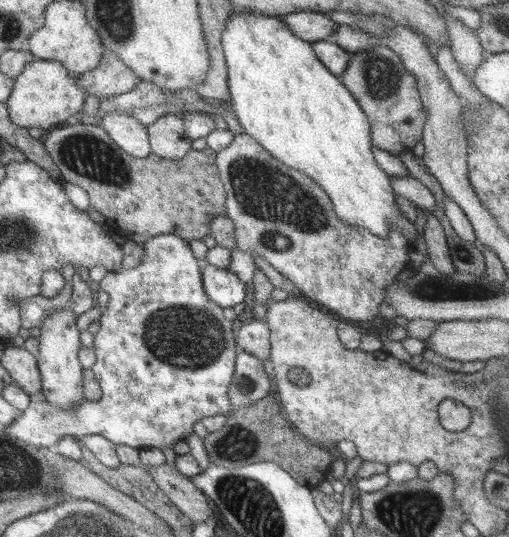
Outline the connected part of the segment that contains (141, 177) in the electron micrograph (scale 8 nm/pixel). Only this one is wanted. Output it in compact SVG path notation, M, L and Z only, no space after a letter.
M80 121L59 125L41 140L60 171L62 180L83 187L88 192L90 205L104 215L106 226L112 232L122 229L126 239L134 240L139 245L165 233L173 233L189 243L193 239L202 239L209 234L209 223L216 216L228 215L225 204L227 191L216 163L217 153L208 146L203 150L192 148L179 160L164 159L152 153L148 157L137 158L116 145L102 126Z

